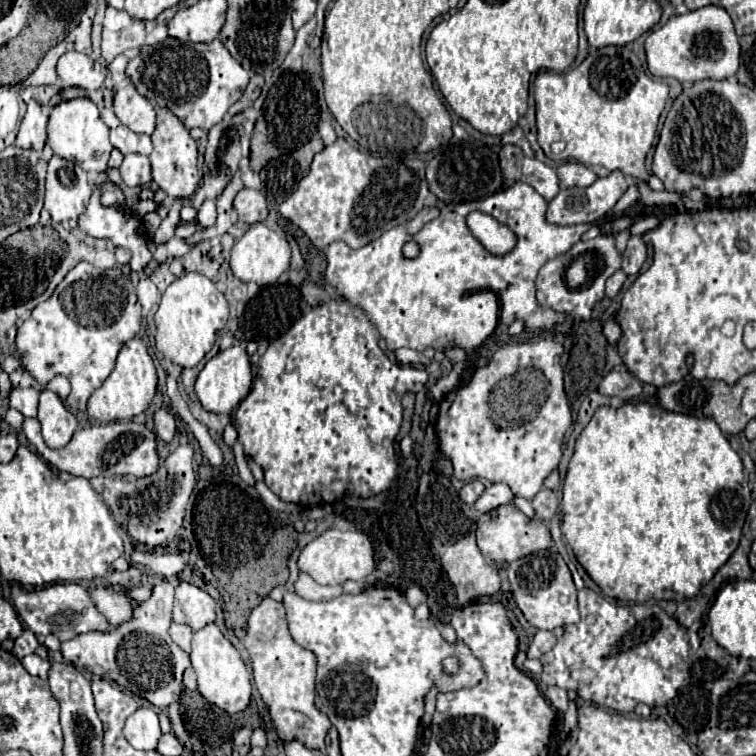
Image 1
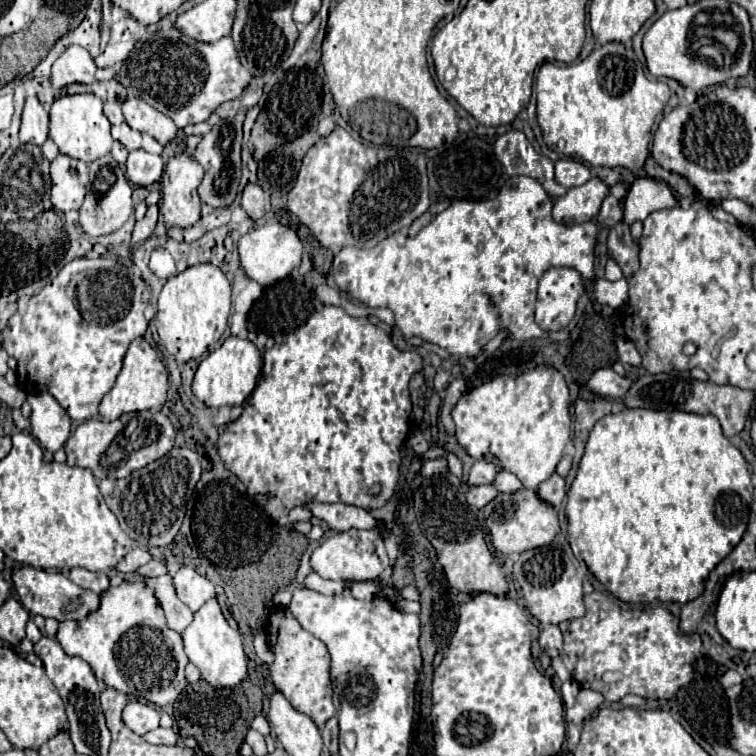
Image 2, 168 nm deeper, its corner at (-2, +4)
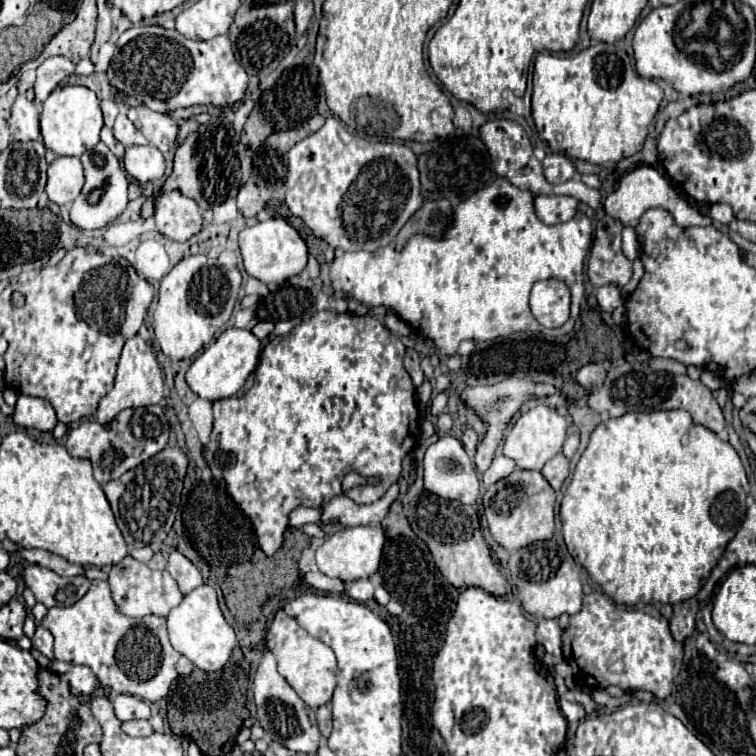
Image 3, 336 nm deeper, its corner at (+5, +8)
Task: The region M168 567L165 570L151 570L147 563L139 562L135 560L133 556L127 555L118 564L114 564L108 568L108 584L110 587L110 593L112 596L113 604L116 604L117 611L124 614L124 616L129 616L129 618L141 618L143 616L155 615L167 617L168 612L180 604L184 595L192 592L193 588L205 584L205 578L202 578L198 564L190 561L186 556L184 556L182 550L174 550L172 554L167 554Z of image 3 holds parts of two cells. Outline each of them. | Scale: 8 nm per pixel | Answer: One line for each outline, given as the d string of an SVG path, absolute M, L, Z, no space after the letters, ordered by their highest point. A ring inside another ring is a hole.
M174 550L172 554L167 554L168 567L167 572L178 582L178 586L183 595L192 592L193 588L205 584L205 578L202 578L198 564L190 561L184 556L182 550Z
M130 555L108 568L108 573L107 582L113 604L116 604L117 611L129 618L141 618L149 615L167 617L168 612L180 604L184 598L178 582L172 578L167 569L151 570L147 563L139 562Z

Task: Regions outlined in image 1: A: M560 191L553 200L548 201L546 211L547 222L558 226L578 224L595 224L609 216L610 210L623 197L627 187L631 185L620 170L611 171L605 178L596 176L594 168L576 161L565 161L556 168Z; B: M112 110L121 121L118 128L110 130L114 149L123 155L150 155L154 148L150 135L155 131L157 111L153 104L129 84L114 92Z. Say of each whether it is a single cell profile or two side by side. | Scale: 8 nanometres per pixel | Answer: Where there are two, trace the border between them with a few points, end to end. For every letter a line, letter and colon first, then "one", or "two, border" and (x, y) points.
A: two, border (597, 179), (586, 186), (560, 189)
B: two, border (121, 125), (126, 125), (137, 133), (149, 135)

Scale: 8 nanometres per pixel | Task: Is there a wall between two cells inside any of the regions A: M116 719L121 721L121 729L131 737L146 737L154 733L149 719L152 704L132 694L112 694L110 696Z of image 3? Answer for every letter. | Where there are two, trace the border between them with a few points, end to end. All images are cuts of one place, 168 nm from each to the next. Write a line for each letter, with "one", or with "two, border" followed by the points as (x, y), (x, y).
A: two, border (148, 719), (135, 718), (121, 722)

